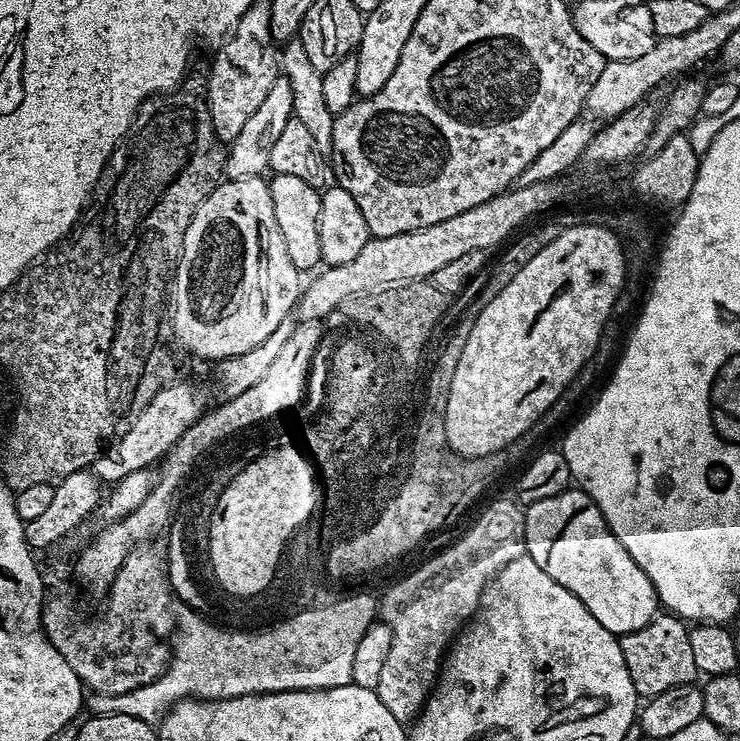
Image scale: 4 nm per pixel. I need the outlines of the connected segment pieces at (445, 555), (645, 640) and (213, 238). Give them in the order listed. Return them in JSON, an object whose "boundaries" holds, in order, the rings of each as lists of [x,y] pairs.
{"boundaries":[[[[509,498],[509,500],[496,500],[493,504],[485,506],[484,513],[465,530],[464,536],[458,537],[445,552],[440,552],[437,556],[430,557],[421,568],[414,569],[409,576],[401,575],[396,585],[389,586],[389,590],[386,591],[387,599],[379,606],[379,619],[391,630],[392,641],[390,642],[390,654],[386,654],[386,662],[382,666],[382,675],[378,677],[378,686],[374,691],[378,694],[378,698],[382,698],[382,706],[386,706],[386,710],[390,710],[390,714],[394,714],[394,718],[398,718],[402,722],[411,722],[420,715],[420,711],[424,709],[424,703],[426,703],[429,696],[432,695],[440,665],[454,637],[459,633],[460,629],[472,619],[472,616],[476,612],[476,607],[480,605],[480,599],[486,590],[486,586],[492,581],[492,577],[498,574],[498,570],[502,570],[502,566],[506,566],[506,562],[514,562],[514,558],[525,555],[525,552],[524,508],[512,498]]],[[[658,614],[642,630],[634,630],[619,637],[622,658],[626,658],[626,670],[630,670],[630,682],[634,682],[637,697],[651,698],[666,690],[674,690],[674,686],[693,683],[698,671],[694,664],[693,648],[690,647],[689,625],[675,614]]],[[[258,176],[241,180],[225,179],[206,198],[206,202],[202,202],[202,206],[198,206],[184,235],[182,254],[179,262],[176,263],[174,273],[174,299],[170,304],[171,331],[176,331],[176,336],[186,351],[193,352],[194,355],[201,356],[204,360],[219,362],[231,356],[246,354],[246,350],[254,350],[254,346],[266,342],[266,338],[270,338],[270,334],[274,334],[274,330],[278,330],[281,322],[293,315],[292,307],[296,308],[301,299],[302,281],[300,282],[300,280],[302,280],[302,273],[296,269],[294,262],[290,262],[290,254],[286,254],[286,242],[282,242],[282,230],[278,230],[278,222],[274,222],[274,202],[270,202],[268,180]]]]}

